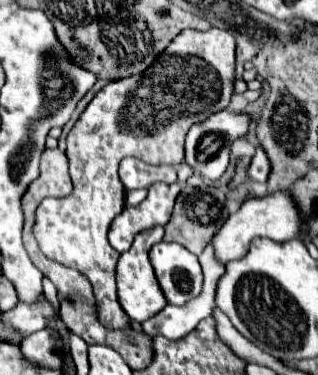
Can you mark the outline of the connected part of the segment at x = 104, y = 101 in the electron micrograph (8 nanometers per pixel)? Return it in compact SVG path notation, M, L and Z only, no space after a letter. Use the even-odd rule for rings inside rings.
M224 29L182 31L170 43L170 49L166 49L152 63L152 67L148 67L142 75L132 75L104 85L88 103L88 107L82 111L76 125L70 129L66 137L66 157L70 161L70 177L74 183L74 191L64 199L48 197L40 203L40 207L36 209L34 235L42 253L48 259L54 259L66 267L74 267L90 279L96 295L98 319L108 329L126 331L130 329L130 321L132 321L126 315L126 311L122 311L122 305L116 295L116 261L120 253L112 249L112 245L108 243L108 227L112 219L118 217L124 209L124 187L118 177L118 163L130 155L142 161L162 161L164 165L180 165L184 161L186 131L194 123L228 107L230 97L234 93L234 81L236 81L234 65L236 65L236 41L234 41L234 35L230 35L230 31L224 31ZM182 109L202 109L202 111L192 115L182 115Z

